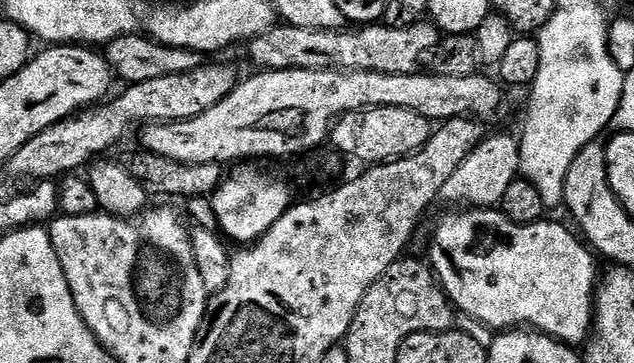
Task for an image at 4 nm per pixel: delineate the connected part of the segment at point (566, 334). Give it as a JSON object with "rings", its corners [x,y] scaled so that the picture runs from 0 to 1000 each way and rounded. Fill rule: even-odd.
{"rings":[[[785,576],[730,581],[735,584],[713,587],[692,609],[675,711],[691,777],[718,848],[785,917],[831,901],[894,950],[923,948],[937,898],[937,815],[946,777],[945,716],[938,694],[886,614],[856,609],[822,623]]]}

